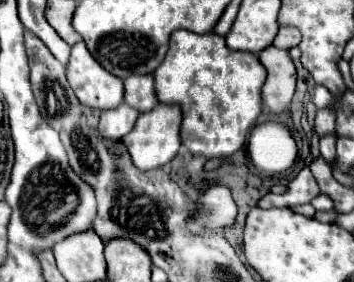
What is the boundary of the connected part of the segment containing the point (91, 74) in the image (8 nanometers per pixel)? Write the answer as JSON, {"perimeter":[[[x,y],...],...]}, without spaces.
{"perimeter":[[[77,43],[71,49],[67,63],[67,81],[77,99],[91,109],[115,109],[123,103],[123,81],[109,75],[87,51],[85,43]]]}

